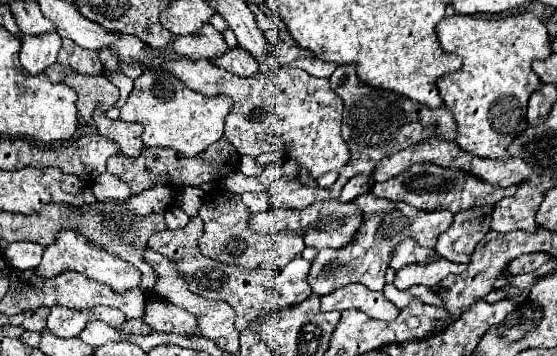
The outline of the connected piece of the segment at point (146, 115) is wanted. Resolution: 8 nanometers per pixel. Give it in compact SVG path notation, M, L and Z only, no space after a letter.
M145 69L135 79L135 87L133 87L127 103L121 107L121 121L141 123L143 125L141 137L147 147L173 147L179 153L183 153L185 157L193 157L223 137L223 121L225 121L225 115L229 113L229 109L231 109L231 101L225 95L205 97L205 95L189 89L183 81L175 79L171 73L167 73L163 69Z

